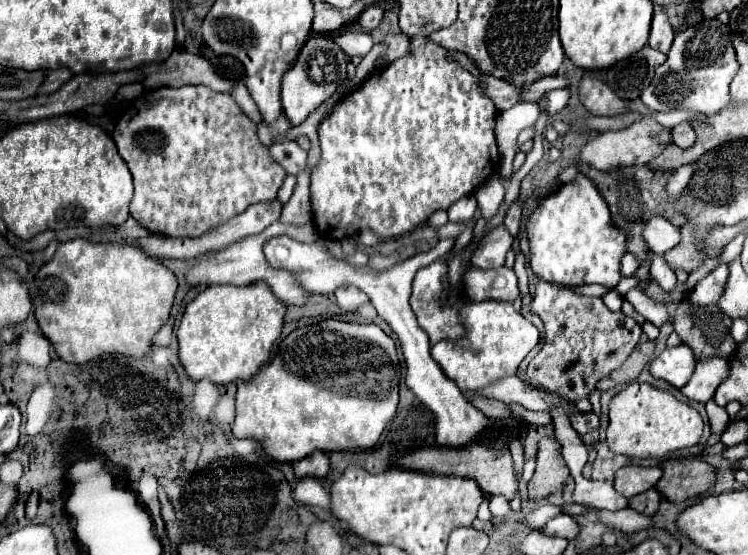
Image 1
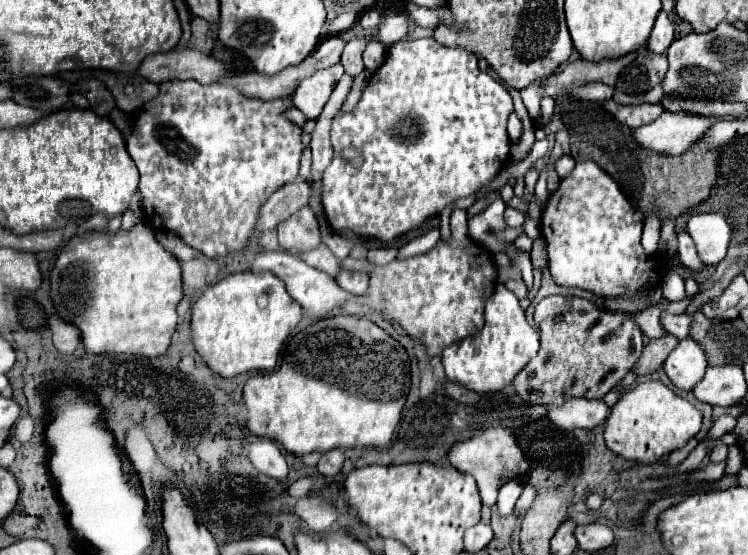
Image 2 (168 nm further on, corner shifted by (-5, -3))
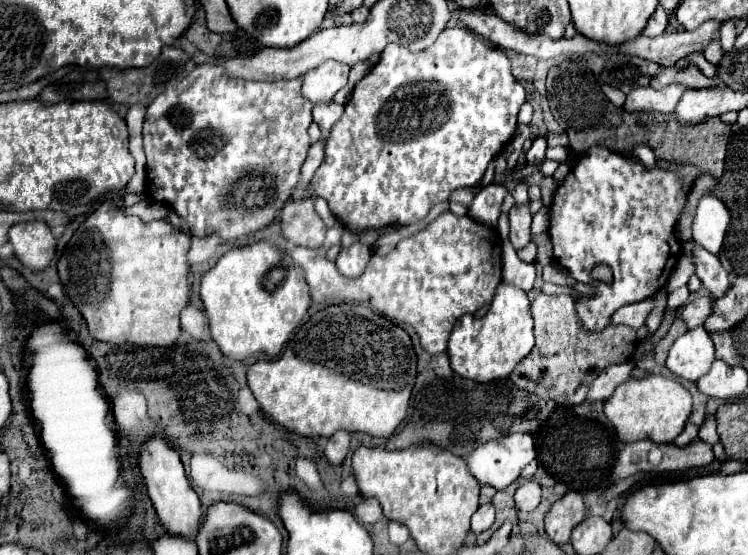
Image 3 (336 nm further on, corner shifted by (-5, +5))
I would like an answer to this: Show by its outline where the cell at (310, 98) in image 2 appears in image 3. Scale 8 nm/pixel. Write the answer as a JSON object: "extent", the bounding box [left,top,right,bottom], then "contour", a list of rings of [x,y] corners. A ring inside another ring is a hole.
{"extent":[302,61,350,103],"contour":[[[324,61],[312,71],[308,71],[302,79],[302,95],[312,103],[332,101],[332,97],[348,83],[350,65],[338,61]]]}

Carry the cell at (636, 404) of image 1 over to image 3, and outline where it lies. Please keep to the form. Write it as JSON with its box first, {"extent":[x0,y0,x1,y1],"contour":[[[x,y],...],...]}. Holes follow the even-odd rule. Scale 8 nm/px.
{"extent":[604,375,692,443],"contour":[[[646,375],[642,379],[628,379],[618,385],[610,399],[604,401],[604,413],[614,425],[620,441],[632,443],[650,439],[654,443],[672,443],[684,429],[692,411],[692,397],[688,389],[670,377]]]}

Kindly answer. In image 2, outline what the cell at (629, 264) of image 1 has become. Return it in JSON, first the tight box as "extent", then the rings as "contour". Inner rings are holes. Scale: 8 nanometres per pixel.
{"extent":[642,213,660,255],"contour":[[[652,213],[652,217],[648,217],[648,221],[644,223],[644,233],[642,233],[642,247],[644,247],[646,255],[656,253],[658,239],[660,239],[660,221],[658,221],[656,213]]]}

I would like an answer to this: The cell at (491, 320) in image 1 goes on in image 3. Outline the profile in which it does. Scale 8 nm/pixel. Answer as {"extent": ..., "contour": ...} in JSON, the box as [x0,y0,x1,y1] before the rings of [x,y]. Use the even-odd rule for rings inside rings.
{"extent":[448,283,534,381],"contour":[[[500,283],[488,313],[480,319],[460,317],[454,325],[454,331],[448,341],[450,367],[464,375],[466,379],[476,381],[492,381],[502,379],[512,373],[512,369],[532,351],[534,333],[532,333],[532,317],[530,317],[530,301],[526,293],[514,285]]]}

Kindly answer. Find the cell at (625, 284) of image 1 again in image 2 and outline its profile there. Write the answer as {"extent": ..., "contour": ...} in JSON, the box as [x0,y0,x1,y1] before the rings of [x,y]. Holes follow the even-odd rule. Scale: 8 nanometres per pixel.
{"extent":[686,213,732,267],"contour":[[[720,213],[692,215],[686,231],[694,239],[698,257],[706,267],[714,267],[726,257],[732,229]]]}

